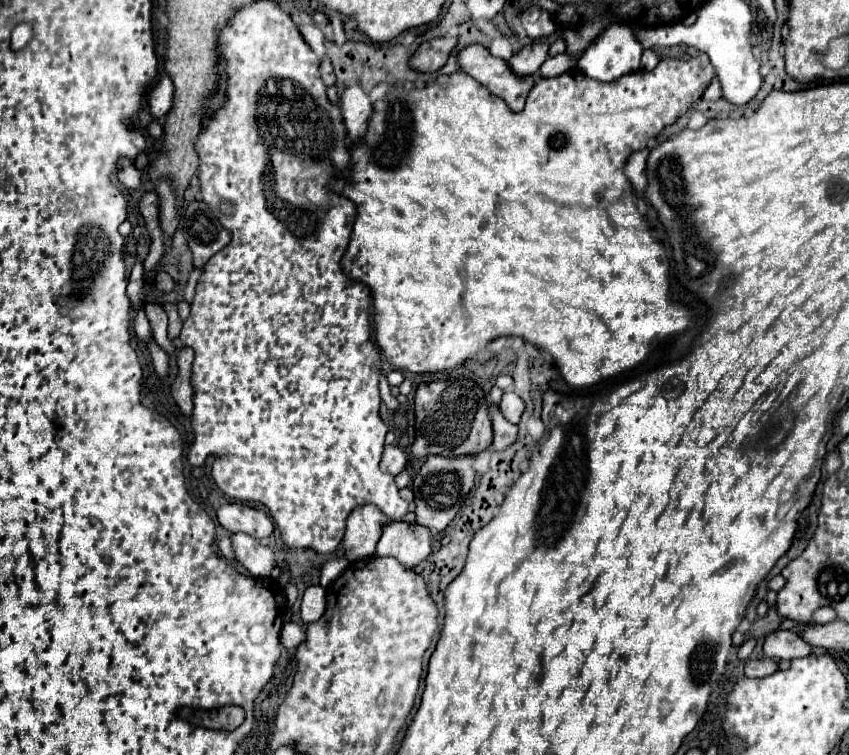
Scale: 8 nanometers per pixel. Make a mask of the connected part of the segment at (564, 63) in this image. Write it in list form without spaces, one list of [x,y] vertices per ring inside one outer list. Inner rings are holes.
[[[562,53],[562,55],[556,55],[556,57],[548,57],[544,61],[544,67],[540,67],[540,75],[546,77],[546,79],[558,77],[558,75],[566,73],[570,67],[572,67],[572,59],[566,53]]]

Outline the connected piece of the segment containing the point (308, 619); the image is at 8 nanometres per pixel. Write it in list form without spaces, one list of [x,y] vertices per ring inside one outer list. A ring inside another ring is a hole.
[[[310,585],[304,591],[304,599],[302,599],[302,607],[300,607],[300,619],[302,623],[314,623],[324,615],[326,609],[326,597],[324,597],[324,589],[320,585]]]

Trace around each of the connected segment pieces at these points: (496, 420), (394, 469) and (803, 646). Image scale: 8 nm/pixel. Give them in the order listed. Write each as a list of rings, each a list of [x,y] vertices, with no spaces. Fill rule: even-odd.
[[[494,405],[490,407],[490,415],[492,415],[492,425],[494,425],[492,447],[494,447],[494,451],[504,451],[518,439],[518,427],[512,425],[510,421],[506,421],[502,417],[500,409]]]
[[[386,445],[380,461],[380,469],[398,475],[406,467],[406,453],[398,445]]]
[[[772,631],[764,639],[764,653],[774,659],[796,659],[796,657],[806,657],[810,653],[810,645],[794,631]]]

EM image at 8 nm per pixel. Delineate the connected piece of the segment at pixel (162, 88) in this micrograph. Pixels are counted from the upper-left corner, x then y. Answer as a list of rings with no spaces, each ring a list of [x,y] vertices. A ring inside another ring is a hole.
[[[162,77],[148,95],[150,113],[154,119],[162,119],[164,115],[168,115],[168,111],[172,107],[172,97],[174,97],[174,85],[172,85],[170,77]]]

